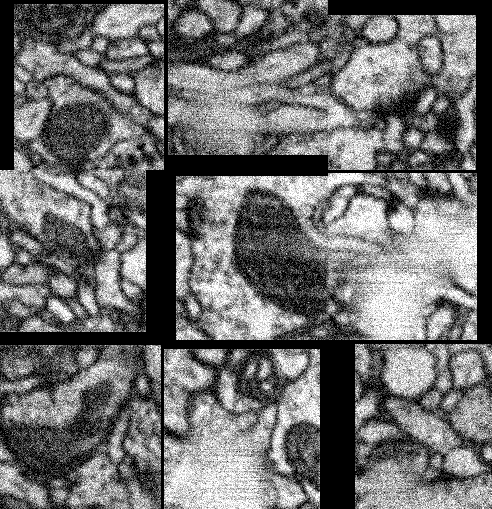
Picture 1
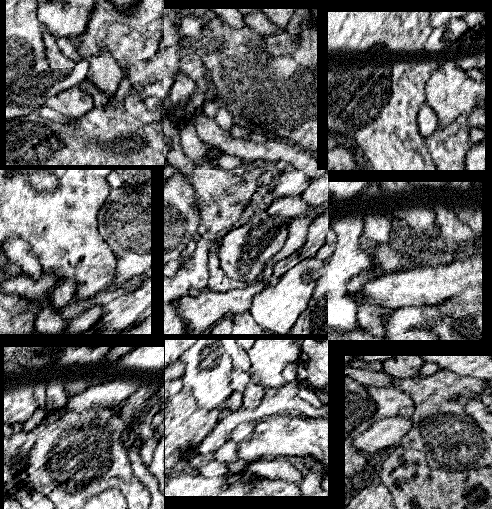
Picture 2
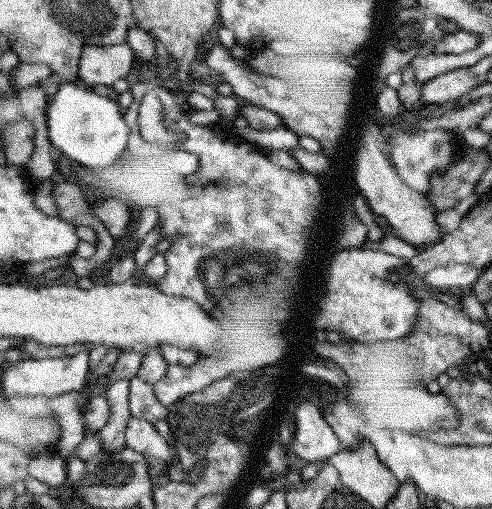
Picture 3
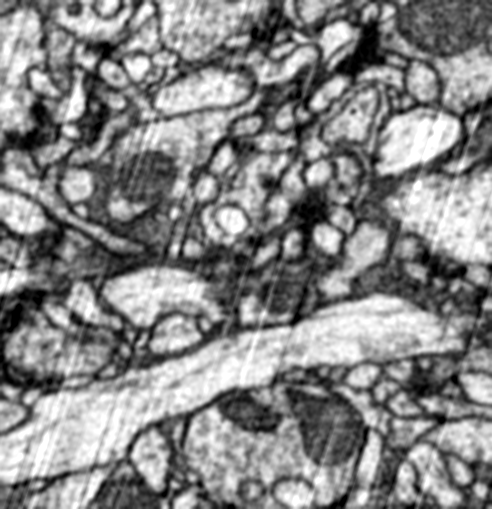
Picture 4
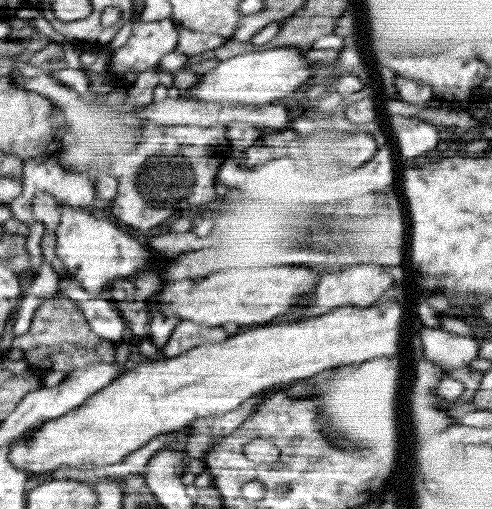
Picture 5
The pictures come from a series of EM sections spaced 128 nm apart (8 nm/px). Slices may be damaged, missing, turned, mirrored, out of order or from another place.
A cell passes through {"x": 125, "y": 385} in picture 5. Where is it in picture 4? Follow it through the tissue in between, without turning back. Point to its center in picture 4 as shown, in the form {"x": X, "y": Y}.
{"x": 70, "y": 431}

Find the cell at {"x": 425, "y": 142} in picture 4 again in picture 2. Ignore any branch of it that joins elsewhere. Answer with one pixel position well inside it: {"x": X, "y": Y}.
{"x": 277, "y": 310}

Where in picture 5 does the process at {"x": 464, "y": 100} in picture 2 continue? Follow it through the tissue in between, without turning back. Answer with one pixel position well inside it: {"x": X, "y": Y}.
{"x": 189, "y": 334}

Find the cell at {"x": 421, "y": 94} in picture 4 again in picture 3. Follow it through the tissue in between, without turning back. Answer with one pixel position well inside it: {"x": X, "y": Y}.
{"x": 101, "y": 66}

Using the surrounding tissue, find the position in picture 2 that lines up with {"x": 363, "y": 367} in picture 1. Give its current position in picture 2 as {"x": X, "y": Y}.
{"x": 292, "y": 364}

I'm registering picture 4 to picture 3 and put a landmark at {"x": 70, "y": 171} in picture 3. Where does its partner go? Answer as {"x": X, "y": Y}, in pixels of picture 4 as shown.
{"x": 441, "y": 167}

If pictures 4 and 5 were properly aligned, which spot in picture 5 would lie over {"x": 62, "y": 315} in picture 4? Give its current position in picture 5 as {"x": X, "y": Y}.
{"x": 73, "y": 314}

